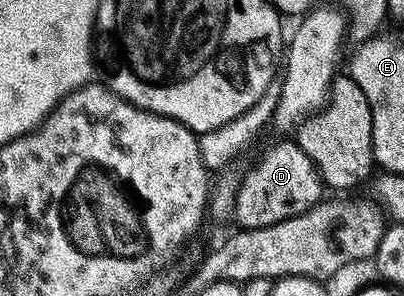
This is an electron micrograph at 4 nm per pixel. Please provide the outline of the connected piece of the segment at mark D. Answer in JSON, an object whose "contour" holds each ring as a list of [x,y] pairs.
{"contour":[[[281,139],[278,145],[273,145],[249,170],[245,178],[240,178],[237,187],[237,197],[233,201],[232,220],[237,220],[237,225],[242,229],[253,229],[269,227],[271,224],[279,223],[281,220],[291,219],[292,216],[301,215],[309,208],[315,207],[318,201],[322,200],[323,182],[315,163],[307,156],[307,151],[299,147],[296,140]]]}

